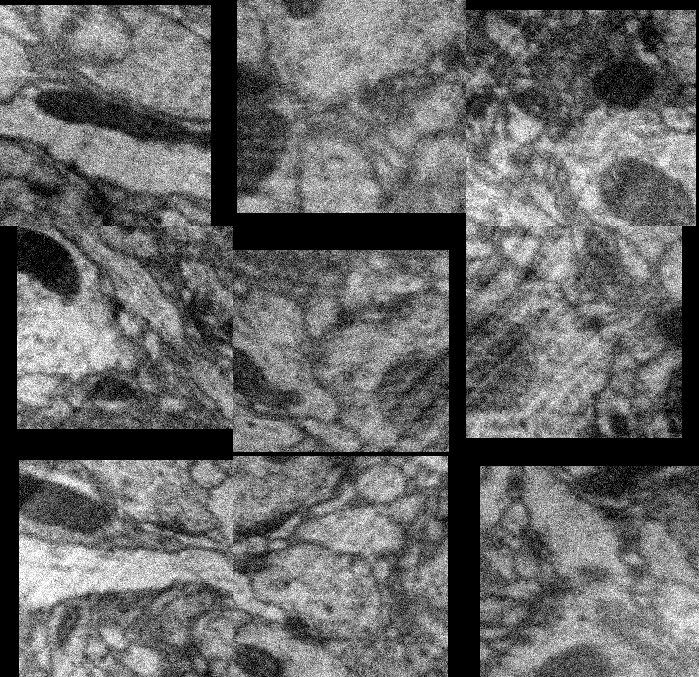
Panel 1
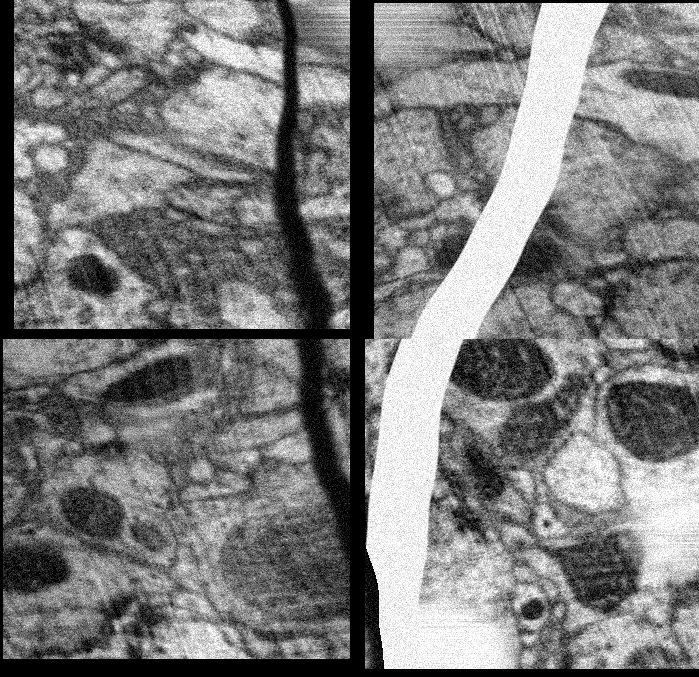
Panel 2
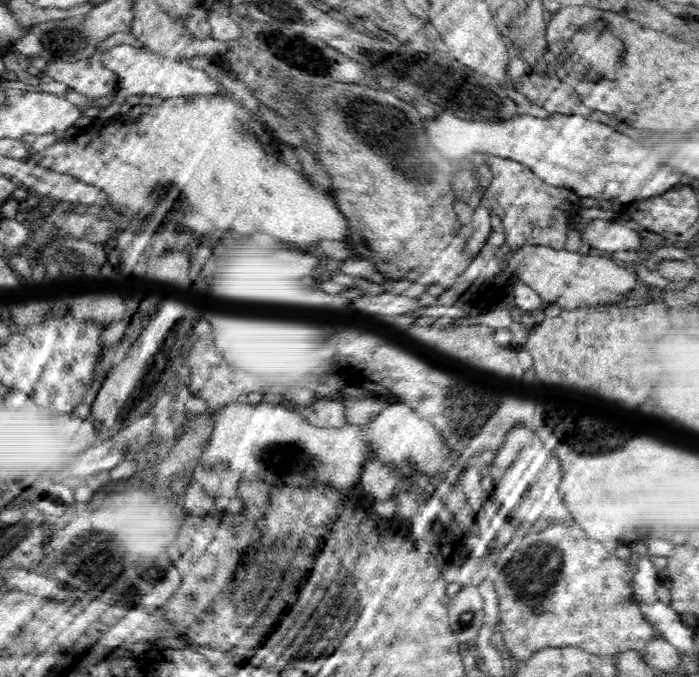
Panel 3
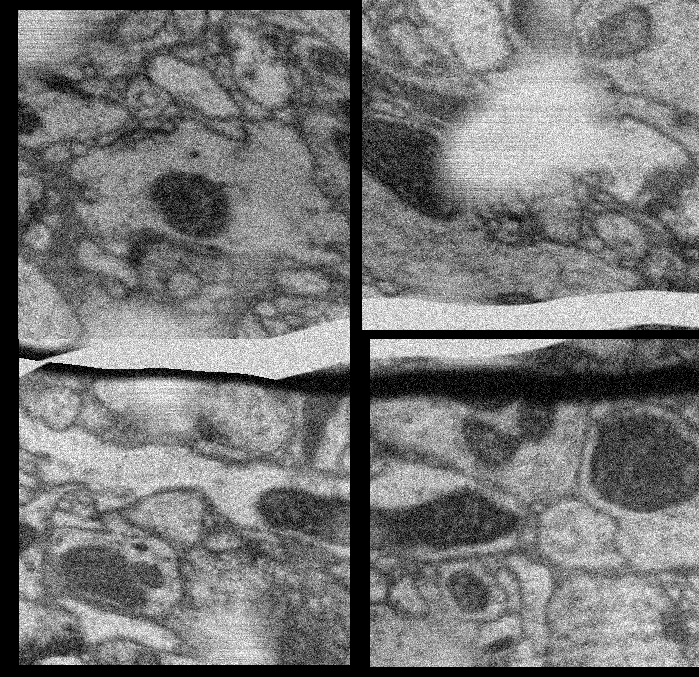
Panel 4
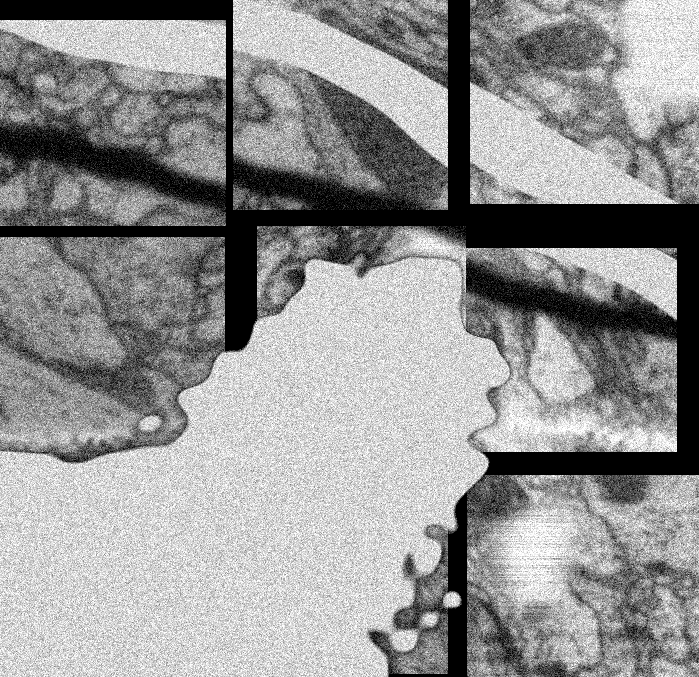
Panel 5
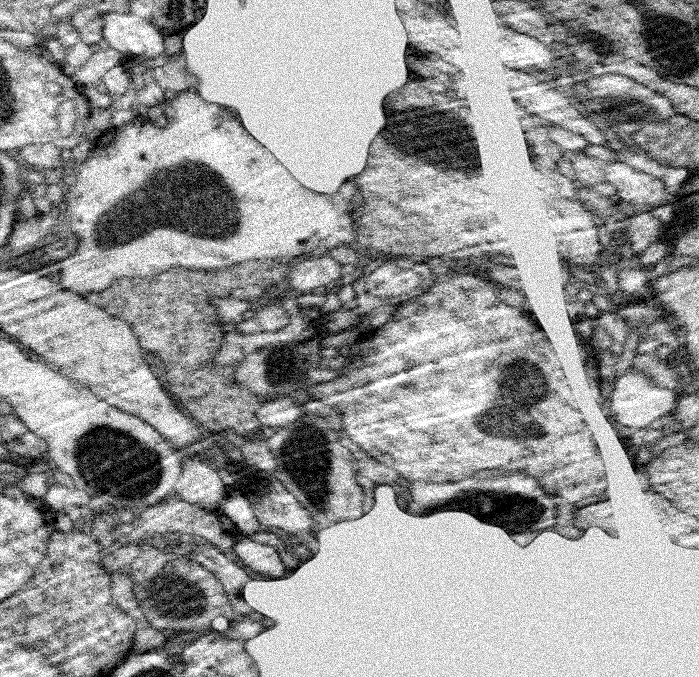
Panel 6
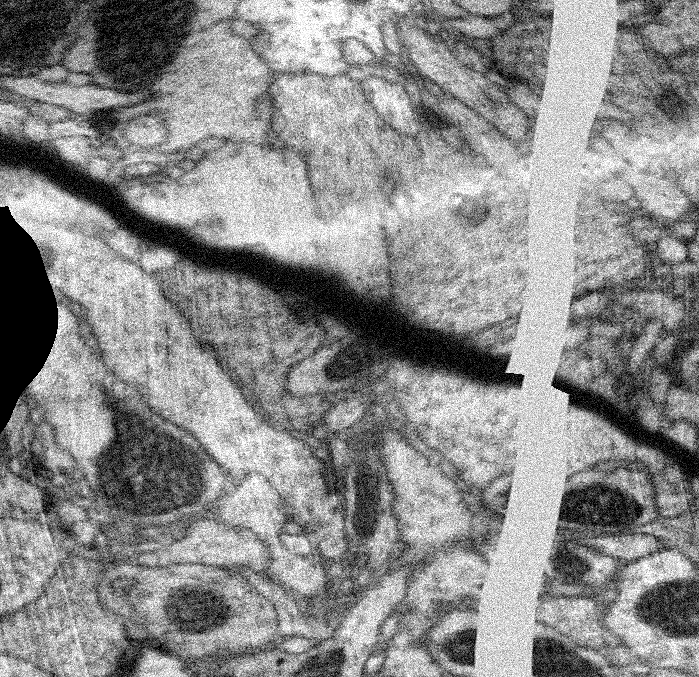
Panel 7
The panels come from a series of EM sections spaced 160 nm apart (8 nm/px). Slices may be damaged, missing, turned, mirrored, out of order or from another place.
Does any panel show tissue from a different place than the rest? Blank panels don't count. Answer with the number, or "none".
none

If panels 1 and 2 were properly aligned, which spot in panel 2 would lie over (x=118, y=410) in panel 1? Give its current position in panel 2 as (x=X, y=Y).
(x=159, y=400)

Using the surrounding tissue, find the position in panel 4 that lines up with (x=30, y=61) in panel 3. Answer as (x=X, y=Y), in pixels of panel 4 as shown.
(x=94, y=65)

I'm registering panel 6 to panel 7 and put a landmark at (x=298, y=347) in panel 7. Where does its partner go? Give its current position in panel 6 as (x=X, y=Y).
(x=224, y=362)

